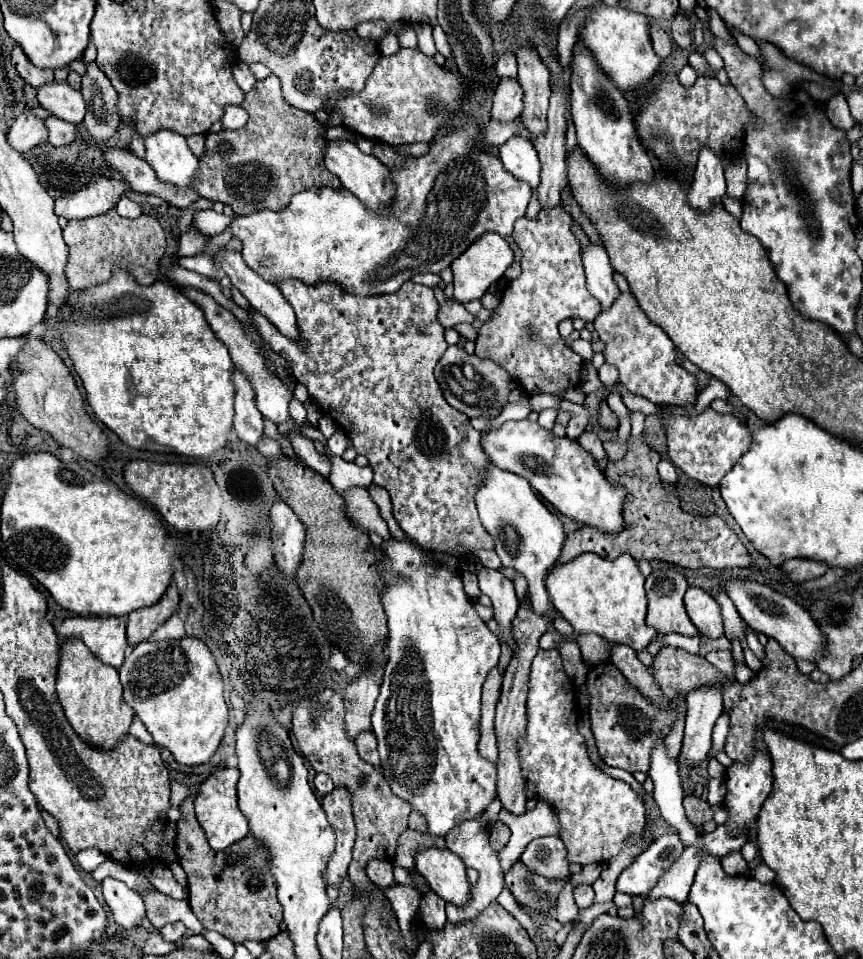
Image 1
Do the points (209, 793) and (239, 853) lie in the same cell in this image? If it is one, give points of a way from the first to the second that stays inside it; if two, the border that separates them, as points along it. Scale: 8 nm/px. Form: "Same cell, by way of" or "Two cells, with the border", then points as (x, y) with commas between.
Two cells, with the border (216, 850), (224, 851), (226, 848), (232, 847), (232, 844), (239, 843), (240, 840), (243, 840), (250, 834)

